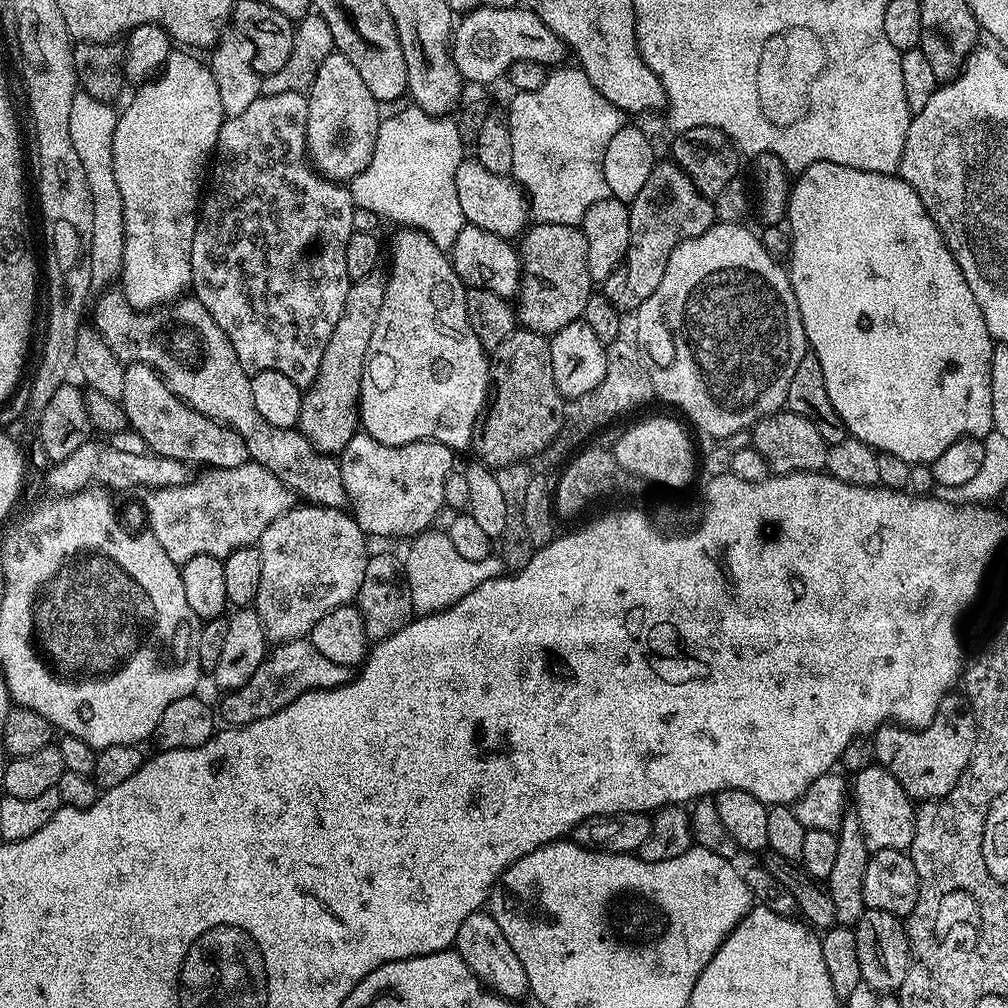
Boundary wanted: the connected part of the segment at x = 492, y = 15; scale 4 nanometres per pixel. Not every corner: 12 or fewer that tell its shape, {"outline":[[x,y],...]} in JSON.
{"outline":[[527,6],[485,8],[455,25],[465,81],[518,60],[565,63],[565,39]]}

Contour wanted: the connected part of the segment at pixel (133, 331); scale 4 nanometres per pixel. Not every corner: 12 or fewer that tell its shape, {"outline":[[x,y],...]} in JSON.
{"outline":[[110,290],[94,324],[121,360],[233,428],[305,501],[348,504],[339,459],[258,414],[202,302]]}

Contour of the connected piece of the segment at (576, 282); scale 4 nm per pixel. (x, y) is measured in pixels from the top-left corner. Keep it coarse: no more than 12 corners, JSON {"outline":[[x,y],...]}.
{"outline":[[574,224],[523,233],[518,320],[551,337],[594,295]]}

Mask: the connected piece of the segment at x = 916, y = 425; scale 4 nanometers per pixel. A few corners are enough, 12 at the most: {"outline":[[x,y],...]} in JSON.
{"outline":[[814,162],[792,289],[849,433],[994,430],[994,341],[922,198]]}

